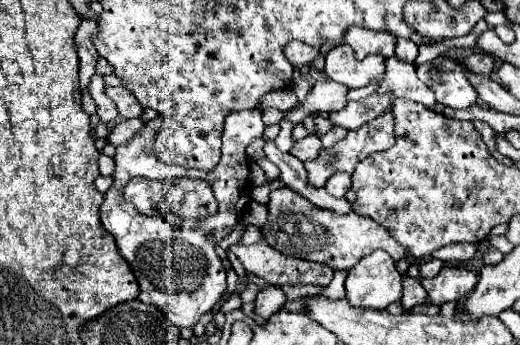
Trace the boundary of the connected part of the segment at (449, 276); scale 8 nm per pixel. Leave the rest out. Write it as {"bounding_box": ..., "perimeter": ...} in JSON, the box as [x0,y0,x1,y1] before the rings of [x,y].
{"bounding_box":[422,266,478,306],"perimeter":[[[444,266],[440,270],[438,276],[434,278],[424,278],[422,286],[426,288],[430,302],[440,306],[444,302],[458,302],[462,298],[466,298],[474,286],[476,286],[478,278],[474,272],[470,272],[464,266]]]}

